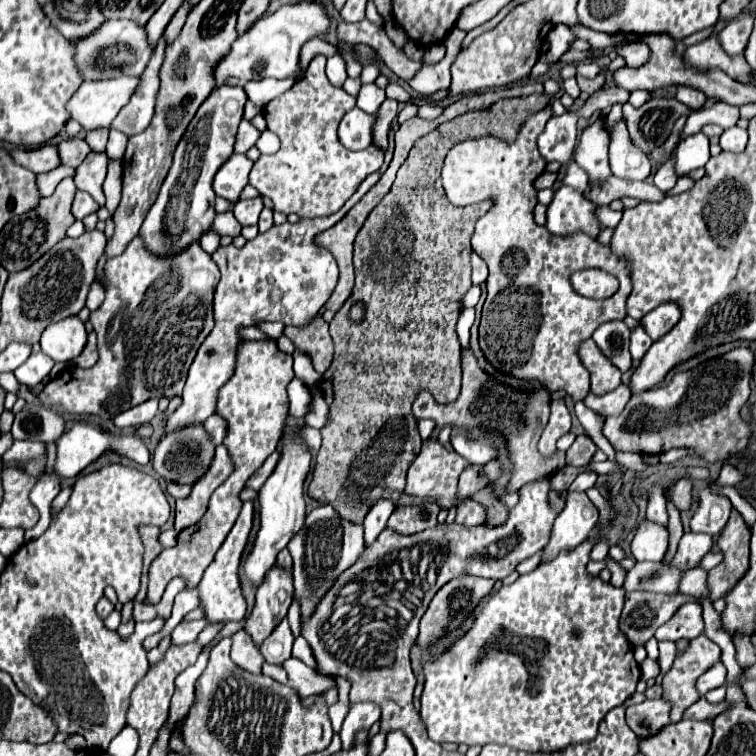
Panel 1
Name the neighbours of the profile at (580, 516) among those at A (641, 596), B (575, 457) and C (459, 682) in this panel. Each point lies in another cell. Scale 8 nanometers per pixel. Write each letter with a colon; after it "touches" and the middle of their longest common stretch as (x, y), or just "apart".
A: apart
B: apart
C: touches (569, 550)

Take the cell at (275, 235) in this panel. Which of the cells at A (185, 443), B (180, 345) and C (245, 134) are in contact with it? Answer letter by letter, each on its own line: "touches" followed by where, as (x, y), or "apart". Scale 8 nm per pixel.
A: touches (181, 429)
B: touches (213, 319)
C: apart

